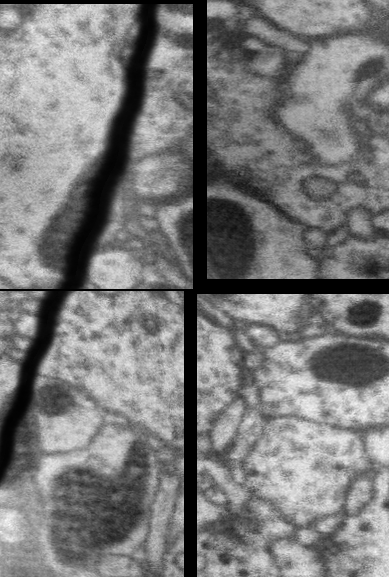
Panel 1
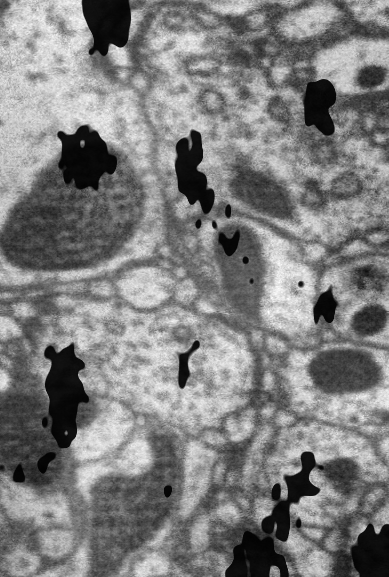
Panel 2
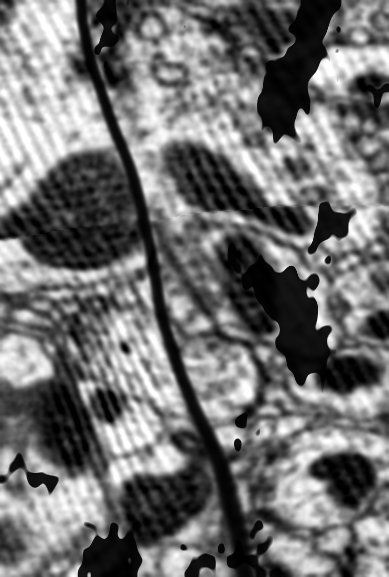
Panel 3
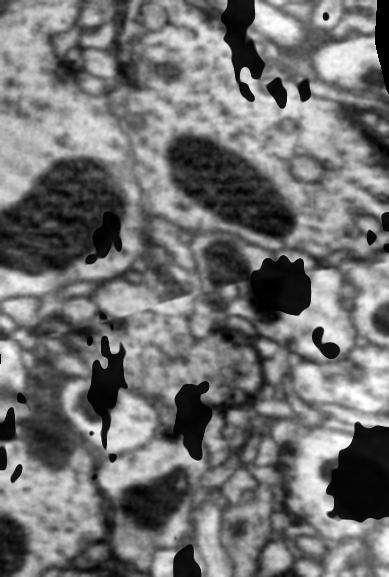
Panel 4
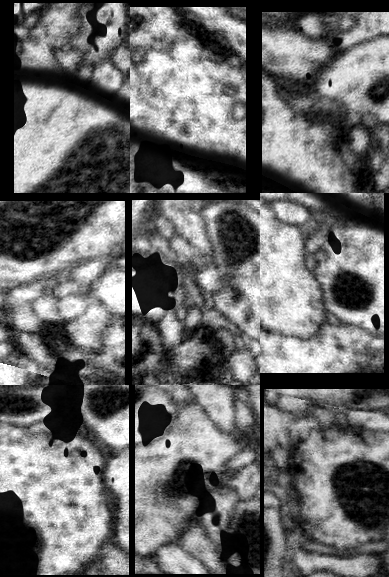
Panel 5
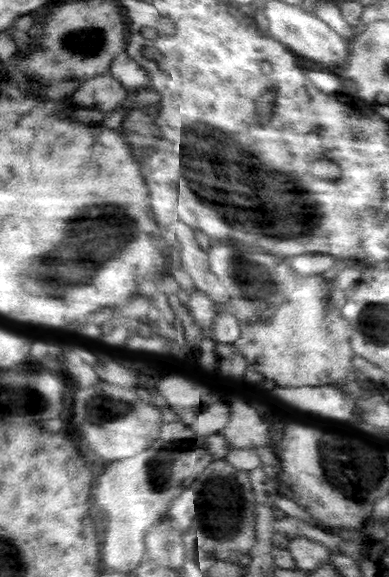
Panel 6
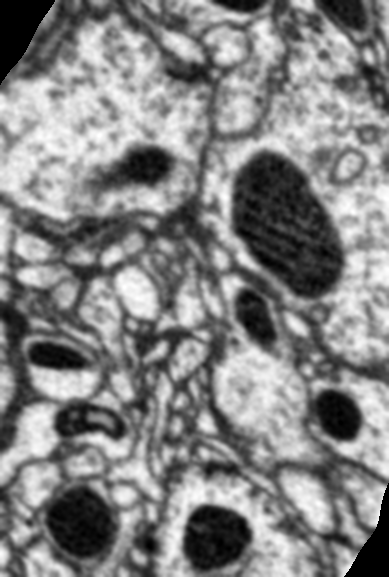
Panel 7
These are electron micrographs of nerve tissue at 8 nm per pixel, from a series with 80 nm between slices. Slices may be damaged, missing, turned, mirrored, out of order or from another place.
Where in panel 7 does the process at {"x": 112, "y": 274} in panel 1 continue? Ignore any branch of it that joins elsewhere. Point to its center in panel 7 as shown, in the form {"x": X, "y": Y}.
{"x": 141, "y": 303}

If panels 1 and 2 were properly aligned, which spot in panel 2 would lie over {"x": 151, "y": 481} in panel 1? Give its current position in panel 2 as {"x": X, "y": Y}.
{"x": 179, "y": 477}

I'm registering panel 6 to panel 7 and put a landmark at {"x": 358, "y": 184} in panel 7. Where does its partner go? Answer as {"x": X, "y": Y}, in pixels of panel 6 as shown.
{"x": 283, "y": 121}

